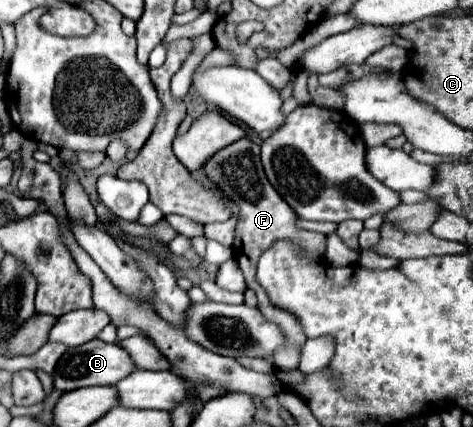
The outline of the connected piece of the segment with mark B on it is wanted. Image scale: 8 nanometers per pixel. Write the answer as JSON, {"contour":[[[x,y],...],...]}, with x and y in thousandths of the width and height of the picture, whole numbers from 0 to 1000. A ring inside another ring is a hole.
{"contour":[[[197,794],[167,813],[142,817],[125,841],[116,874],[112,874],[112,906],[121,916],[150,916],[167,906],[192,902],[243,902],[252,888],[268,883],[281,869],[277,836],[243,803],[218,803],[214,794]]]}

